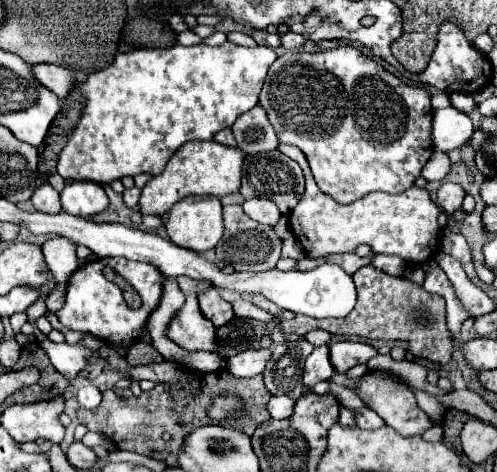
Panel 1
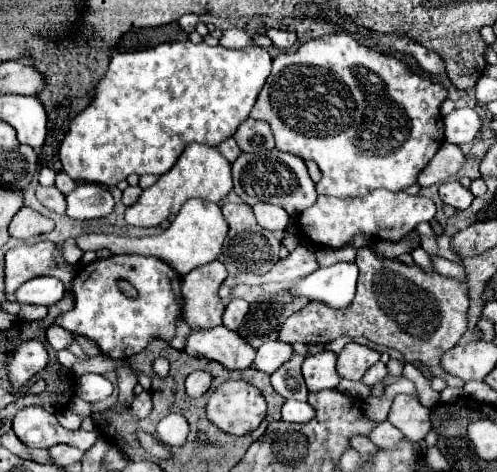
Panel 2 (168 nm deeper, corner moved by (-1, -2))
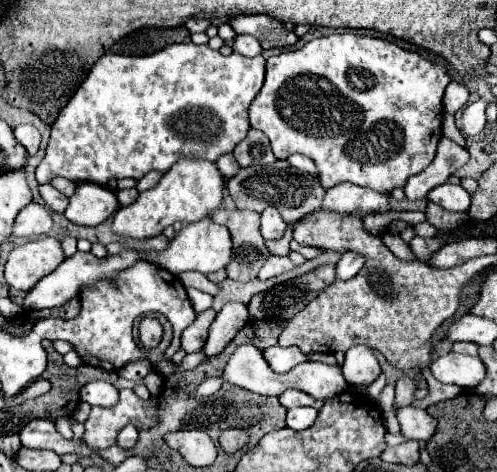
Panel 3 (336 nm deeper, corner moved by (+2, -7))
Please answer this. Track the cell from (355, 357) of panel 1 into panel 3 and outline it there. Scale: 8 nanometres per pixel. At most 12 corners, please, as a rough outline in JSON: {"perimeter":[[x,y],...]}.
{"perimeter":[[369,346],[345,352],[343,376],[347,384],[371,384],[381,374]]}

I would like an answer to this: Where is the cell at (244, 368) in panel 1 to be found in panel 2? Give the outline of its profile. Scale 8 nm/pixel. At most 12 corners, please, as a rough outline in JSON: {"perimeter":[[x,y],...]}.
{"perimeter":[[282,341],[256,349],[252,367],[270,375],[292,347]]}

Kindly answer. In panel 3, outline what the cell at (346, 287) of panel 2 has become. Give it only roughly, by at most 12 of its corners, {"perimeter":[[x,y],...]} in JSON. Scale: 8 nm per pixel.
{"perimeter":[[357,252],[337,262],[337,278],[353,278],[365,264]]}

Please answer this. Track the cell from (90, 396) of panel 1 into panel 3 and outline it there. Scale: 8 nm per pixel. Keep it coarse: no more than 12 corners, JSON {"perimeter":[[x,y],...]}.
{"perimeter":[[89,382],[81,400],[111,408],[119,390],[109,382]]}

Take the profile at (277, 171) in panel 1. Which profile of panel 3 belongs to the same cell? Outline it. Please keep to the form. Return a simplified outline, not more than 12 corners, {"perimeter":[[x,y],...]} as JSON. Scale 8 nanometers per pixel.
{"perimeter":[[285,160],[227,182],[237,208],[275,206],[287,224],[319,210],[317,176]]}

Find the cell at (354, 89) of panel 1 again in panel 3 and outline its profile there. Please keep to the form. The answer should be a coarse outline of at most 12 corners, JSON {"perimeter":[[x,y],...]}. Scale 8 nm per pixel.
{"perimeter":[[333,34],[249,108],[325,188],[389,194],[439,142],[445,66]]}

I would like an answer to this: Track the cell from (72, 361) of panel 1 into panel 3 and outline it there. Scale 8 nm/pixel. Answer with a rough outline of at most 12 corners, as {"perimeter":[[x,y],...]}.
{"perimeter":[[157,372],[147,374],[143,382],[151,396],[163,388],[163,378]]}

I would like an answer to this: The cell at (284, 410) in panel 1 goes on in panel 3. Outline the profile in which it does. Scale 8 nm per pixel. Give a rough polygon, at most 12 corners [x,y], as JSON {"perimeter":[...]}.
{"perimeter":[[291,408],[287,426],[305,430],[317,418],[315,408]]}

